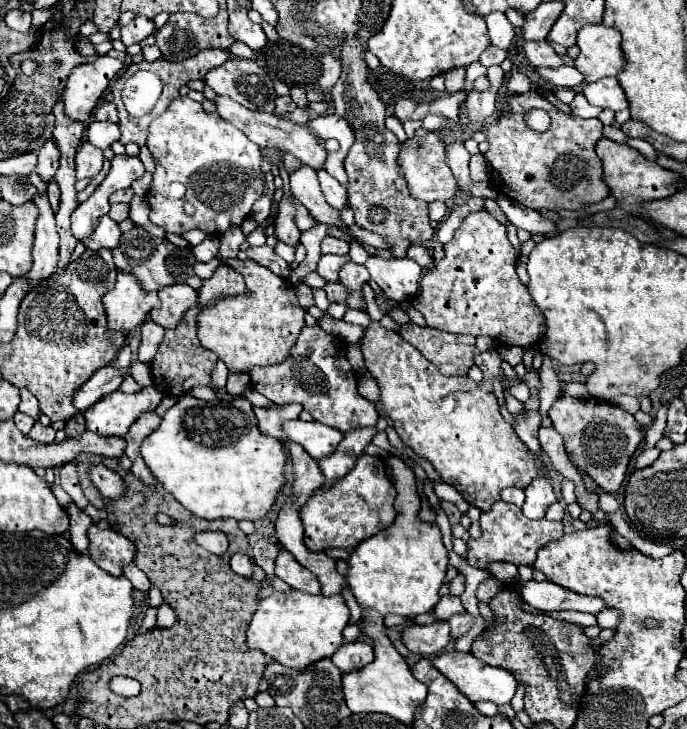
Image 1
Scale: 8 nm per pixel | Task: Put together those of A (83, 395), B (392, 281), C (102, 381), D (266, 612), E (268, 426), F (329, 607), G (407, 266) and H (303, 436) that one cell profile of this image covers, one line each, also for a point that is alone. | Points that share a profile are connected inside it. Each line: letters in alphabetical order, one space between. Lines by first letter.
A C
B G
D F
E
H

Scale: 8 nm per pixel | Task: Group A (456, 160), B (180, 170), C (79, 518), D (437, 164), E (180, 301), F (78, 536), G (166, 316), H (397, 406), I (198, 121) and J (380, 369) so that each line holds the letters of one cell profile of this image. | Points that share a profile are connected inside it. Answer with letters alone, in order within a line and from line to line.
A
B I
C F
D
E G
H J

